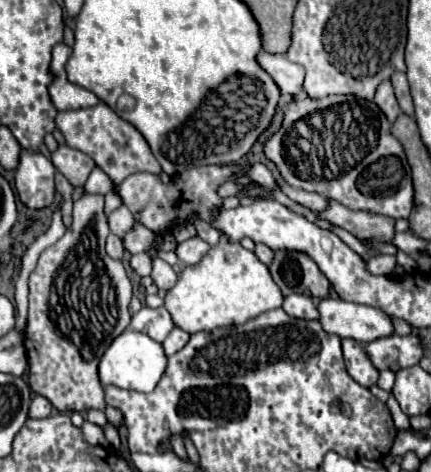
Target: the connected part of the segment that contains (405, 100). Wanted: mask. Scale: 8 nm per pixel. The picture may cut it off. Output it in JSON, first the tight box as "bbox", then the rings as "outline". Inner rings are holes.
{"bbox":[391,71,413,117],"outline":[[[395,71],[391,75],[391,83],[393,83],[393,89],[395,89],[395,95],[397,95],[397,101],[399,101],[399,107],[405,115],[413,117],[413,99],[411,99],[411,93],[409,93],[409,83],[407,83],[407,77],[405,73],[399,73]]]}

